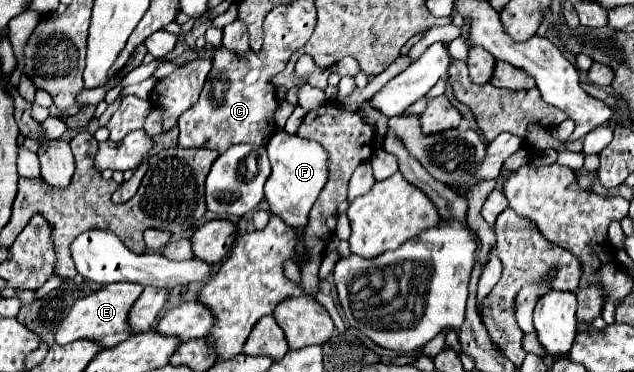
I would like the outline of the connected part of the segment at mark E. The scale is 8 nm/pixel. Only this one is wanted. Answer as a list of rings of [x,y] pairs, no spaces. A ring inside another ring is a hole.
[[[111,283],[107,287],[101,287],[95,293],[87,295],[85,299],[77,299],[75,305],[71,307],[69,315],[57,327],[55,343],[65,345],[65,343],[79,341],[79,339],[87,339],[87,341],[99,343],[103,349],[123,343],[125,339],[131,337],[127,313],[131,309],[131,305],[137,301],[137,297],[141,295],[141,291],[143,291],[143,287],[137,283]]]

